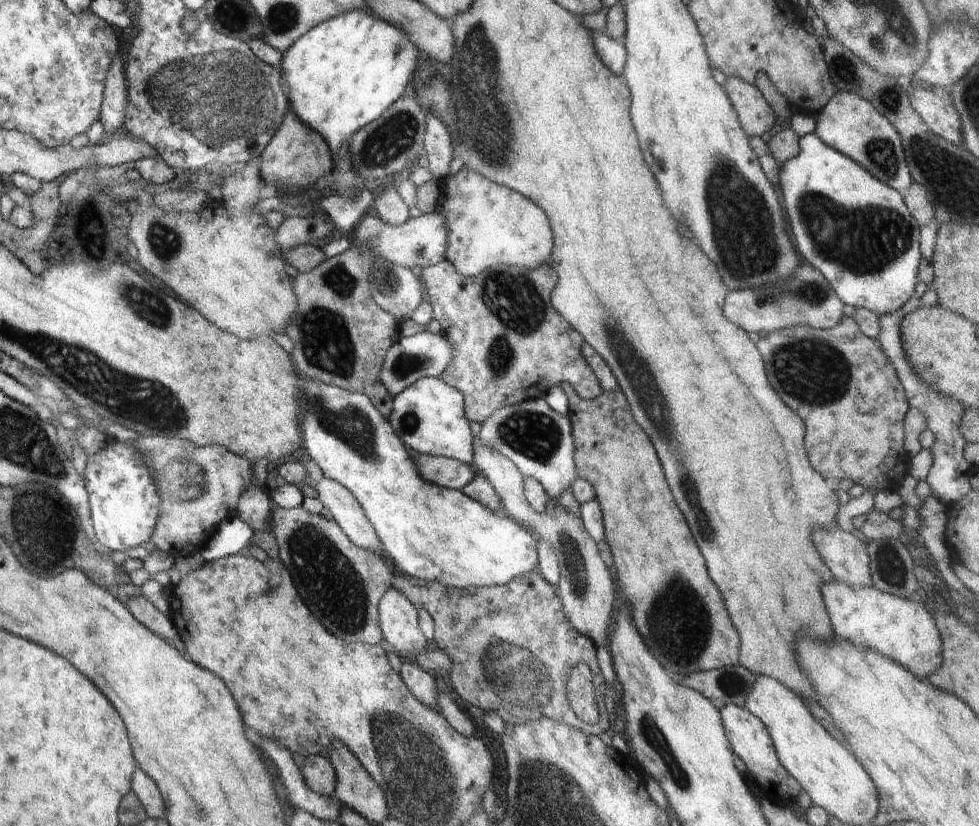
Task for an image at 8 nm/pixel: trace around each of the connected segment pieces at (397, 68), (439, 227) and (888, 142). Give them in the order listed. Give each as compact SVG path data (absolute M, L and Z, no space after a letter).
M350 12L350 14L342 14L338 18L326 20L322 24L311 28L305 35L302 35L296 42L293 42L282 54L281 71L283 72L283 86L285 88L286 98L288 100L291 111L314 132L317 132L326 141L329 146L330 154L336 158L339 154L339 149L348 142L348 139L361 128L376 120L395 100L402 96L408 83L413 80L413 74L417 69L417 62L422 59L422 52L417 49L413 42L409 39L409 35L403 29L395 27L391 24L386 24L382 20L378 20L378 28L376 26L376 18L364 14L364 12Z
M438 211L421 213L416 218L409 218L400 226L389 225L378 215L374 216L367 212L347 237L362 253L373 252L374 258L386 259L416 271L434 266L444 260L447 249L445 216Z
M836 92L816 117L815 133L822 142L854 160L874 178L900 194L910 188L913 178L904 156L900 135L894 125L870 102L853 92Z

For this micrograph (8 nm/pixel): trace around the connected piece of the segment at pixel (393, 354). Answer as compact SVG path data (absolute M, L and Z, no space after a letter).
M426 330L410 337L401 337L392 344L386 353L379 377L387 391L392 396L396 396L419 378L439 378L446 370L452 357L453 344L447 339L446 335L430 333Z

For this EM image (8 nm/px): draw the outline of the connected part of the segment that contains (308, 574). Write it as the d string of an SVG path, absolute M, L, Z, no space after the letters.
M274 505L271 530L281 563L288 569L298 594L310 612L342 642L384 644L379 622L379 600L391 587L395 573L379 554L355 545L333 520L312 514L302 505L283 509Z

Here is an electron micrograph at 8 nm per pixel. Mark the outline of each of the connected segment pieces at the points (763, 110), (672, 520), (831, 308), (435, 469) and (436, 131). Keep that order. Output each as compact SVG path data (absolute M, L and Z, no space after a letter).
M738 75L729 76L724 87L746 136L767 137L776 122L776 115L760 89Z
M586 341L582 343L581 355L598 377L603 392L597 399L586 400L577 395L573 385L561 385L569 400L577 476L594 487L603 514L605 541L610 546L625 600L629 601L633 625L662 668L672 670L674 674L686 676L696 670L714 670L722 666L735 668L741 664L738 632L728 618L718 588L708 576L704 556L670 494L654 445L635 421L627 398L606 361Z
M806 261L798 263L793 275L773 285L738 289L727 292L723 308L724 316L746 332L774 332L798 325L829 329L836 326L844 316L844 303L825 276Z
M416 454L413 456L414 466L418 474L428 482L447 489L461 490L478 473L469 464L450 457Z
M428 110L425 113L426 129L424 135L424 158L428 158L427 168L435 181L451 174L449 166L453 158L454 142L450 133L441 122Z

